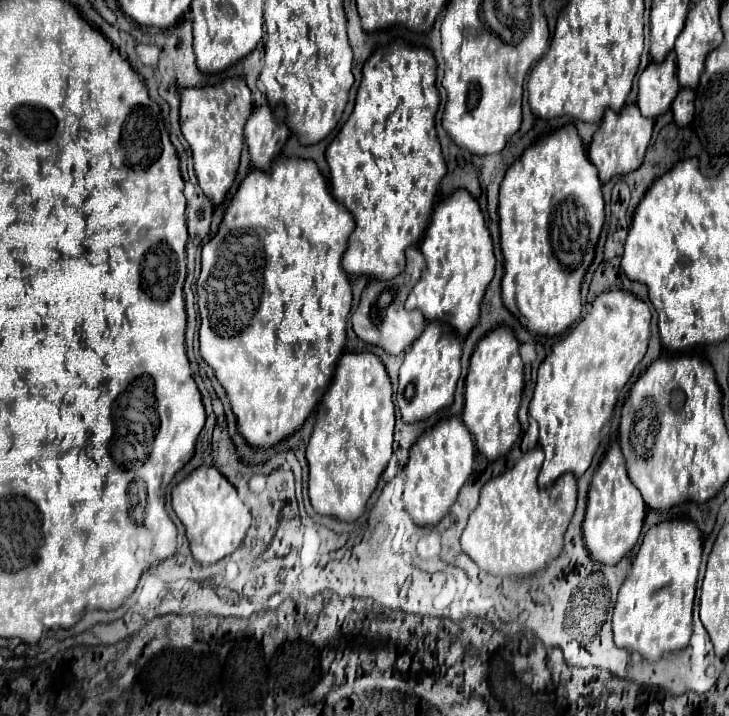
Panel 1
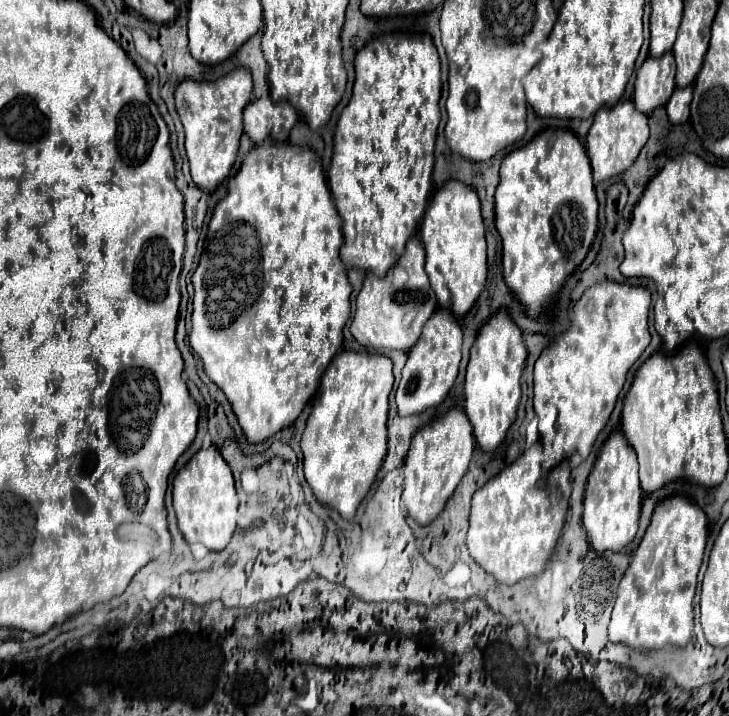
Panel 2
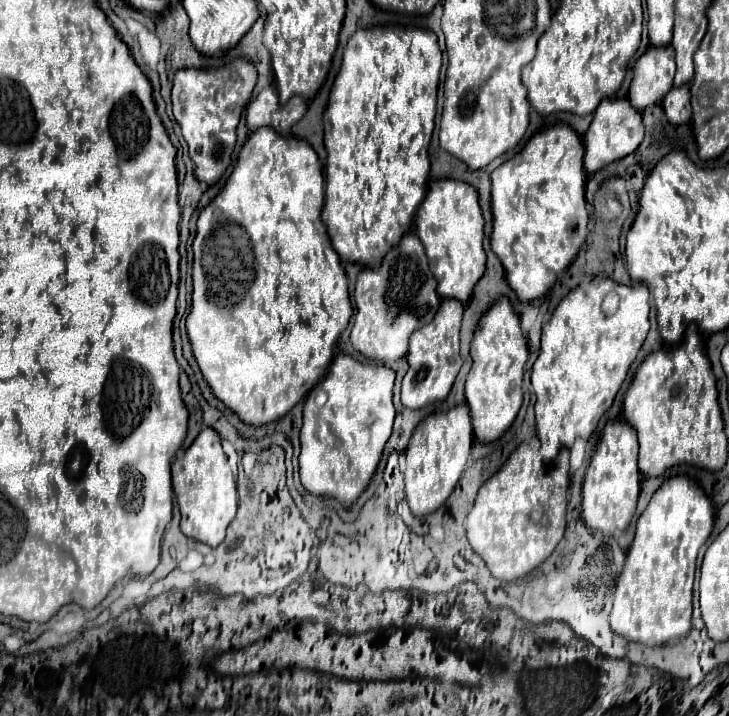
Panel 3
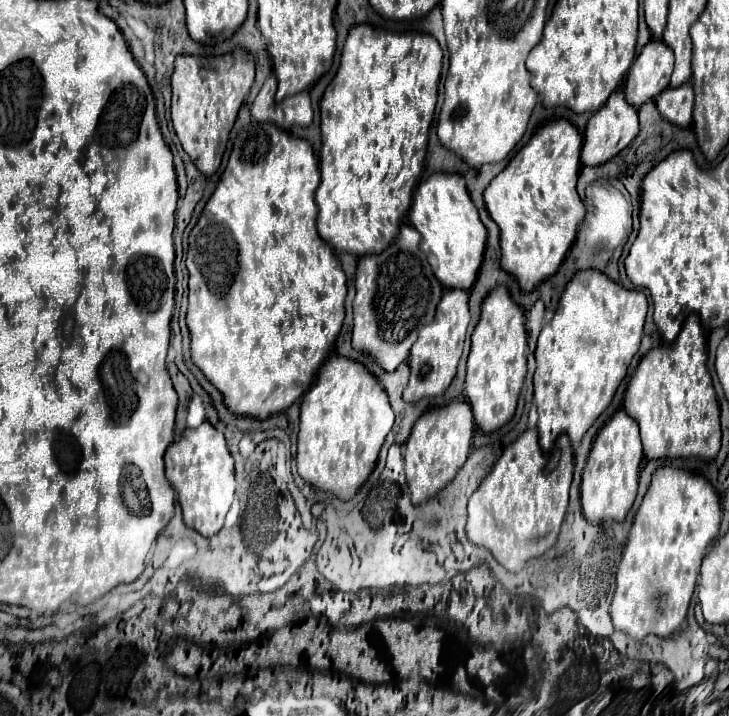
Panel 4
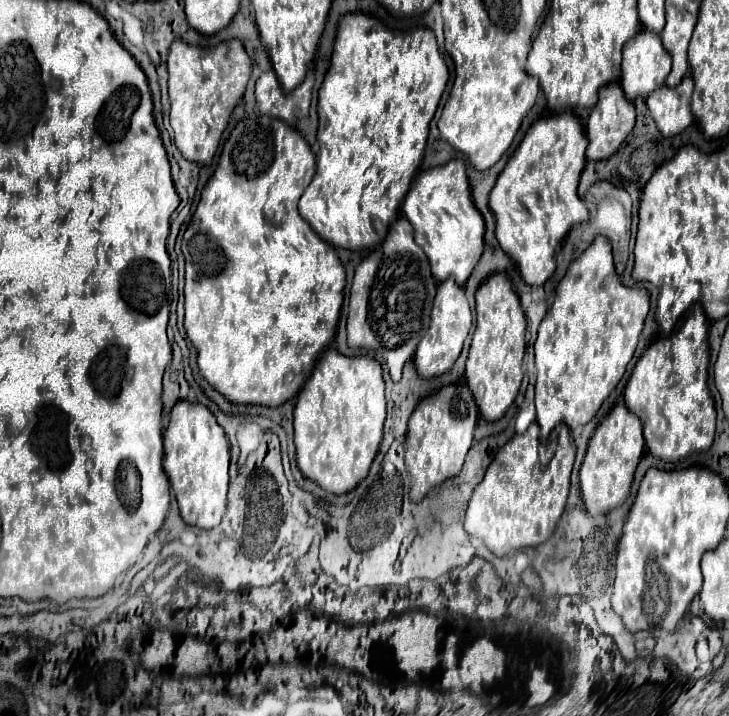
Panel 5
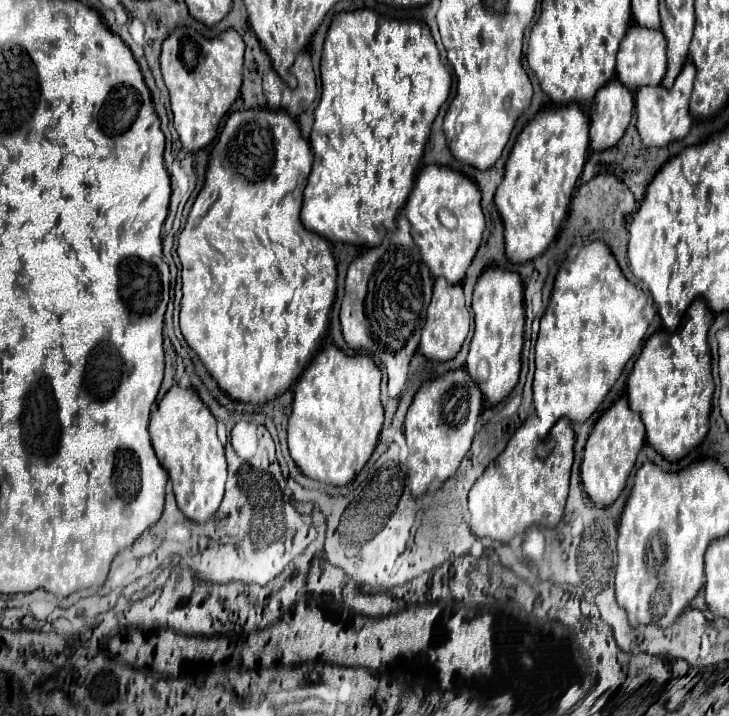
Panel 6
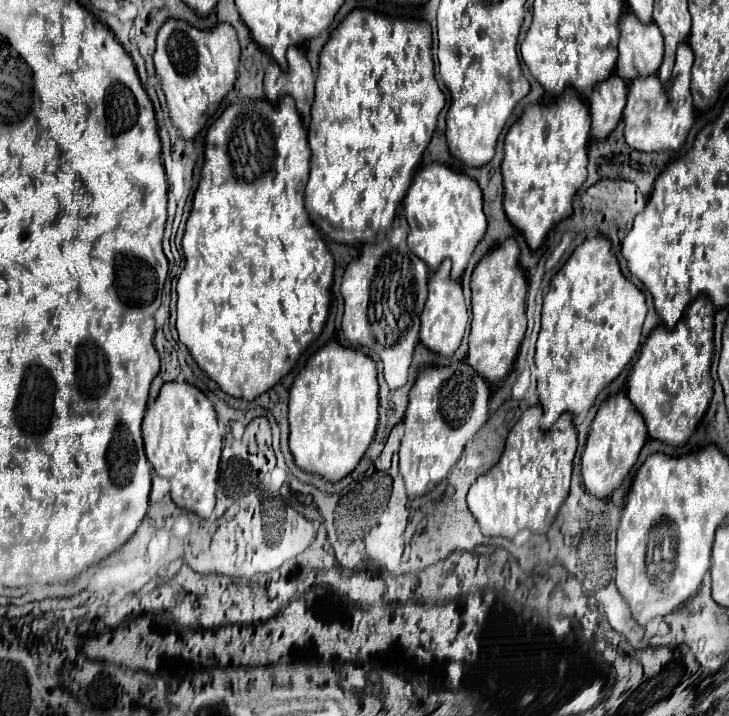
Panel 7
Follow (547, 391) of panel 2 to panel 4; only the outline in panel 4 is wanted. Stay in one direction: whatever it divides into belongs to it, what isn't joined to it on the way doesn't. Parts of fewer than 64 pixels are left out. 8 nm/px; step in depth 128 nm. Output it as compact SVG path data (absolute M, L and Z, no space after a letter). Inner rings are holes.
M596 268L578 270L566 284L556 314L550 324L540 332L536 346L536 372L534 372L534 398L538 406L538 438L544 452L548 452L560 434L568 434L572 442L580 442L584 432L608 408L614 392L618 390L626 370L638 352L648 300L642 292L630 292L610 280Z

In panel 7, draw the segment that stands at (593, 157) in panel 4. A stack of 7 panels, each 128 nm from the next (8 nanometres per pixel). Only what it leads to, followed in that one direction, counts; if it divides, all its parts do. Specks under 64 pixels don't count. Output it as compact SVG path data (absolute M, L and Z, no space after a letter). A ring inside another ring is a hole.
M616 74L608 76L608 80L602 80L600 84L596 84L596 88L592 88L590 94L592 138L602 140L616 128L626 106L626 88L628 82Z

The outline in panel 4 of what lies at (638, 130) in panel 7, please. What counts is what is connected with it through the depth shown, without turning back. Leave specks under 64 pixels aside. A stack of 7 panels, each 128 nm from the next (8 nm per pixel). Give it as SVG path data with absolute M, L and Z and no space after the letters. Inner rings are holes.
M684 82L678 88L666 88L654 102L660 116L672 120L672 124L688 126L692 122L694 91L690 82Z

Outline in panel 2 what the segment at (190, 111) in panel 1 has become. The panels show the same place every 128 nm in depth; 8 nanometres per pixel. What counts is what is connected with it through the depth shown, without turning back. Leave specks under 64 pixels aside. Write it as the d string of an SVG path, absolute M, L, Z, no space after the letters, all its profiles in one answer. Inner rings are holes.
M236 68L214 82L198 82L184 78L176 92L174 102L186 132L186 156L190 162L192 180L202 190L216 190L234 166L238 142L242 136L242 112L252 100L252 76L246 68Z

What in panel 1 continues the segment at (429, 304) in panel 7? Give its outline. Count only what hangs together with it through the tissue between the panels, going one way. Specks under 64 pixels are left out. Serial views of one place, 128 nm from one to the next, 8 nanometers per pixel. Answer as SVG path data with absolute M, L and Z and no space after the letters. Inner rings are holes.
M428 322L422 336L408 348L404 362L400 366L396 402L404 422L424 420L434 412L452 404L456 382L460 378L460 354L462 354L462 340L458 336L452 336L452 332L444 328L444 324Z

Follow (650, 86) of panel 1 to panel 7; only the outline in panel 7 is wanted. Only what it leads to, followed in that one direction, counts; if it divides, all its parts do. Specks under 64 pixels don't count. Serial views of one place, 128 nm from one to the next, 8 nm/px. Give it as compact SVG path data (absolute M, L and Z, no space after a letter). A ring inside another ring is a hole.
M630 10L622 14L618 28L620 40L616 74L624 80L656 74L664 54L664 40L660 28L654 22L640 22Z

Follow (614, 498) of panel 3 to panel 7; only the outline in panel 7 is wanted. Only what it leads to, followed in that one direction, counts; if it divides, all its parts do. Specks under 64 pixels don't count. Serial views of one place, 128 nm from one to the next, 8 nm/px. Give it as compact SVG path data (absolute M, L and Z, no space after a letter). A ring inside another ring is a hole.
M618 392L616 396L610 396L606 402L602 402L590 426L586 448L582 454L582 480L586 490L598 498L608 498L636 464L638 452L644 446L646 438L648 432L644 418L640 416L640 412L636 412L626 392Z

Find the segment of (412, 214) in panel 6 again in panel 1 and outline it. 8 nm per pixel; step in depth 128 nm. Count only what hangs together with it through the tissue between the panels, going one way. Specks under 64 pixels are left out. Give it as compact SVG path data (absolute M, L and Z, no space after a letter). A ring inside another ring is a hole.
M458 188L440 200L434 208L420 250L426 260L426 270L420 284L416 284L408 296L406 306L422 310L428 320L442 320L450 324L454 332L464 338L478 322L480 302L486 286L494 278L496 262L484 216L470 192Z

